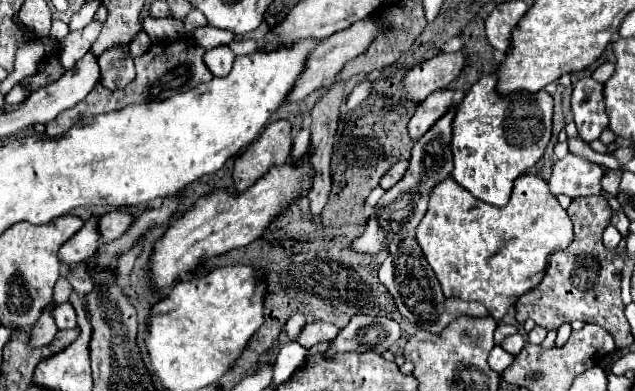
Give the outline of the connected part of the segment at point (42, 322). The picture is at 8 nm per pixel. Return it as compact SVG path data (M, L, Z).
M49 306L49 308L41 314L41 318L37 320L37 324L29 330L29 334L31 334L31 346L33 346L33 348L47 346L47 344L53 340L53 336L57 334L57 324L53 322L51 310L53 310L53 306Z

